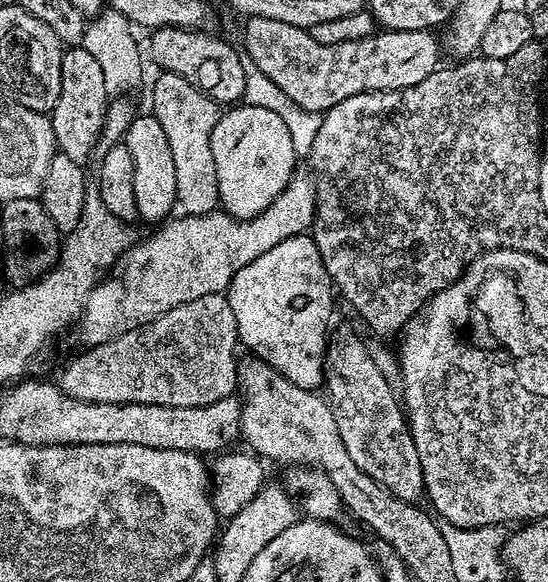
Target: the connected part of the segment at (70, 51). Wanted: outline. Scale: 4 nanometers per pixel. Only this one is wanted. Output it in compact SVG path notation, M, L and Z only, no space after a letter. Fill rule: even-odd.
M70 46L62 53L62 90L54 111L49 113L52 130L61 155L72 158L72 162L83 166L100 148L102 127L106 122L108 93L104 86L104 73L88 50L80 46Z

